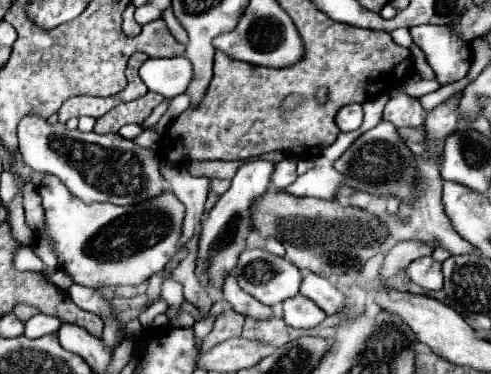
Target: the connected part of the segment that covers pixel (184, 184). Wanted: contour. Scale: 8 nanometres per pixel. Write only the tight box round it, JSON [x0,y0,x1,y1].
[160,160,210,244]

